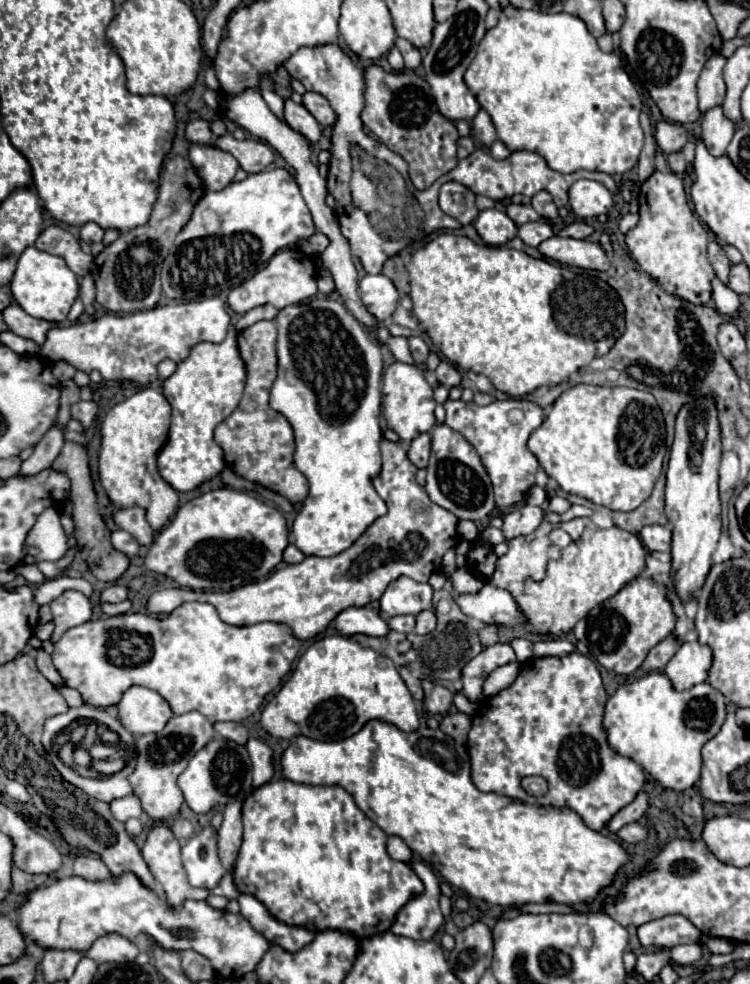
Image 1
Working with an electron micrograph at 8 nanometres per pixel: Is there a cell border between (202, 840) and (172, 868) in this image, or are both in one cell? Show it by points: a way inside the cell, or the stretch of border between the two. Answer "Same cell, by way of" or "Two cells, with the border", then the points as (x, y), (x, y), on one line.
Two cells, with the border (181, 843), (182, 862), (188, 875), (189, 883), (193, 887), (209, 888), (211, 890), (218, 886), (226, 872)

